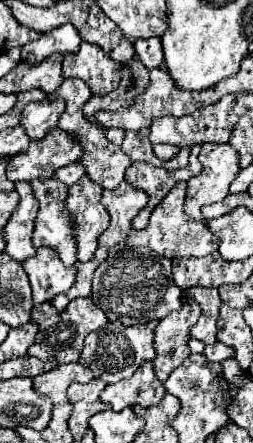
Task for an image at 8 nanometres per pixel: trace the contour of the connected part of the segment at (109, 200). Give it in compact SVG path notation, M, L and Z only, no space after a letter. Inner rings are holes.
M123 181L115 191L103 191L101 201L111 215L111 225L101 233L99 245L107 245L111 251L115 251L125 243L133 217L147 205L149 199L147 193Z

